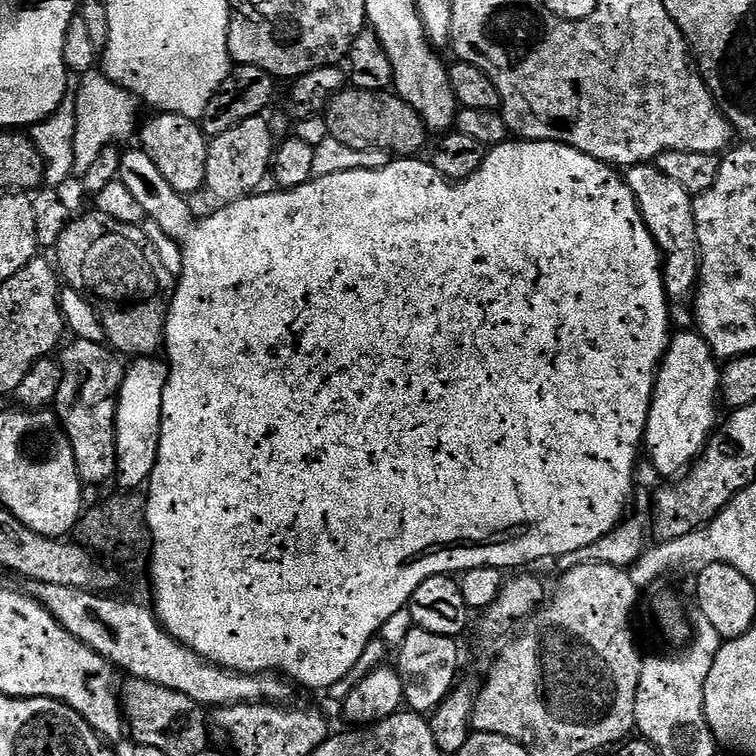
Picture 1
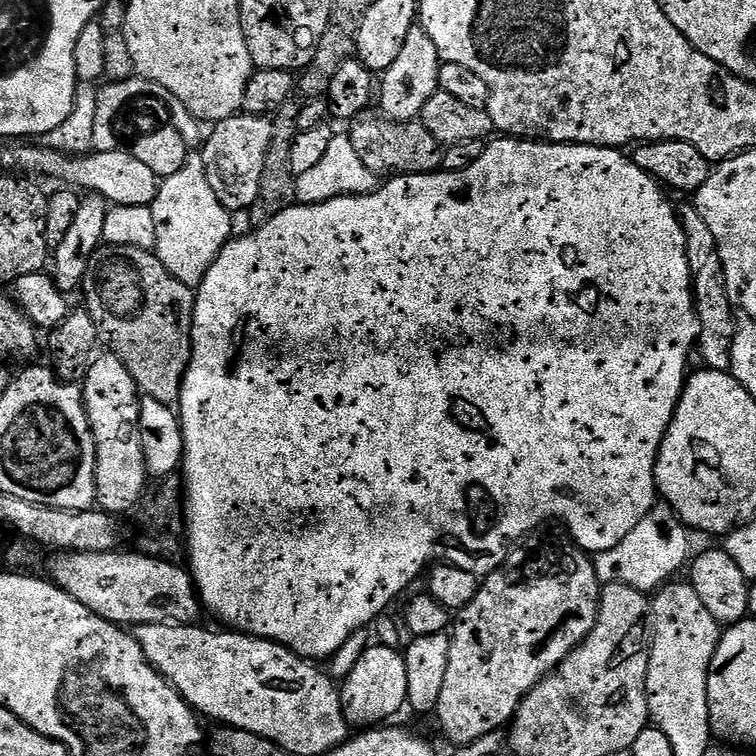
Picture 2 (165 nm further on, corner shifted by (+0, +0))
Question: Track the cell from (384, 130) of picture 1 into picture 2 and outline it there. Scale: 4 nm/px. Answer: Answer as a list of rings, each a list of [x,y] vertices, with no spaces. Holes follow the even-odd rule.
[[[375,115],[357,119],[350,129],[354,150],[358,150],[358,158],[362,158],[362,162],[366,162],[370,170],[384,178],[401,174],[421,176],[427,172],[435,172],[443,165],[445,146],[430,134],[424,124],[390,120],[383,115]]]

